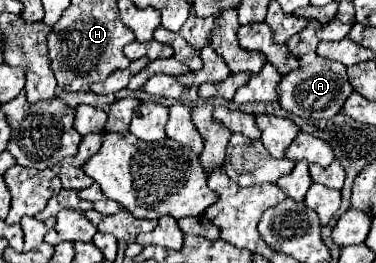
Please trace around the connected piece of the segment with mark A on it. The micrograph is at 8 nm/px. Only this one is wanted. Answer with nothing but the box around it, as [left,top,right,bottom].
[277,20,353,120]

